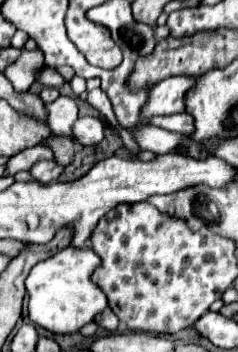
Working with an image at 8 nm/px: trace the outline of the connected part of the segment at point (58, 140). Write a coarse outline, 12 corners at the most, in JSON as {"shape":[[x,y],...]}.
{"shape":[[50,132],[42,140],[54,152],[60,166],[74,160],[74,142],[68,136]]}

